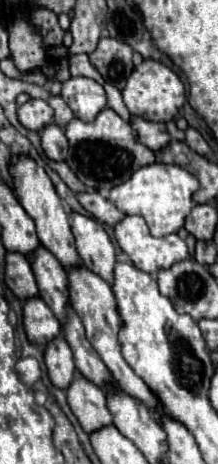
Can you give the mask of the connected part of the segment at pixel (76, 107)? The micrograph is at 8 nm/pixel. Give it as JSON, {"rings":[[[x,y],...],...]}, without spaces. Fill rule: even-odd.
{"rings":[[[70,77],[64,81],[60,97],[68,103],[74,115],[86,123],[94,121],[94,117],[106,107],[104,87],[88,77]]]}

